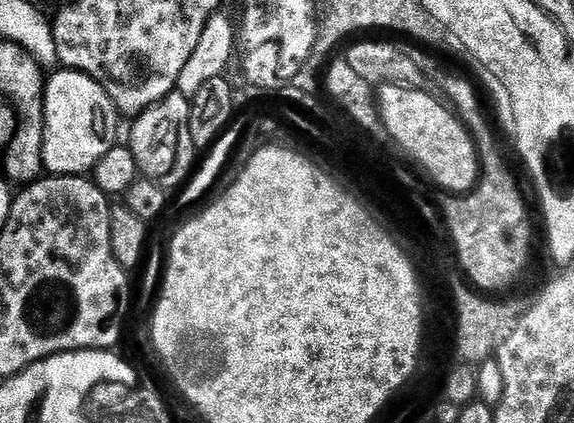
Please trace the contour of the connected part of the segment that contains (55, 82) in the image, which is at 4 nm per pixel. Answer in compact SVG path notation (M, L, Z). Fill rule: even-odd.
M59 68L49 74L44 99L44 151L42 163L50 175L86 175L119 140L120 114L108 91L86 73Z

